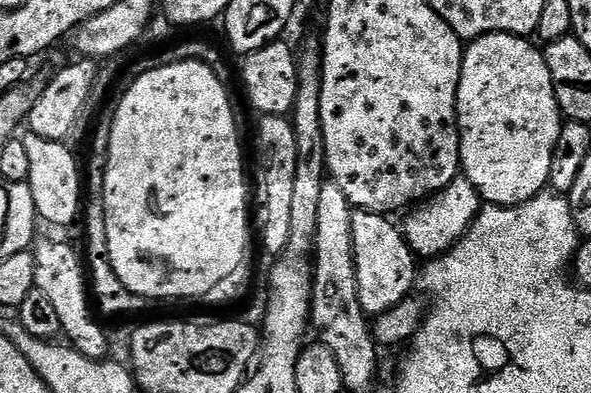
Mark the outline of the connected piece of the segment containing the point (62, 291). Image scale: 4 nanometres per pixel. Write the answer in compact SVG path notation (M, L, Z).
M50 238L41 242L42 239L32 250L36 260L36 280L34 281L36 289L45 292L56 308L65 341L84 356L105 359L107 357L106 334L102 331L101 324L97 322L99 319L92 313L92 298L88 293L88 270L84 265L83 255L79 251L78 255L66 242L53 242Z

